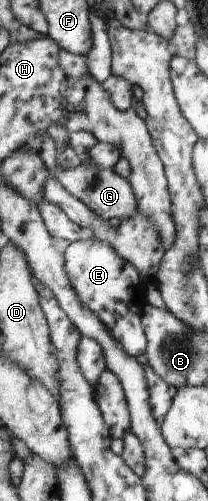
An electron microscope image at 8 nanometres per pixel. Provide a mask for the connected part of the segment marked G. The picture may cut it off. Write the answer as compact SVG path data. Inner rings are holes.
M84 162L73 169L57 166L52 176L62 183L70 194L83 202L105 221L119 218L121 221L132 218L137 211L137 200L127 179L118 176L114 169L101 169L91 163Z

